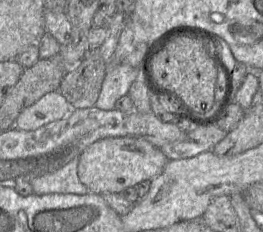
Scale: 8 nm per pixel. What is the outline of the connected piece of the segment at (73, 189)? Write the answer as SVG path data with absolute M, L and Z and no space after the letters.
M75 157L57 171L34 178L30 182L34 194L88 194L88 188L77 175L78 162L79 157Z

